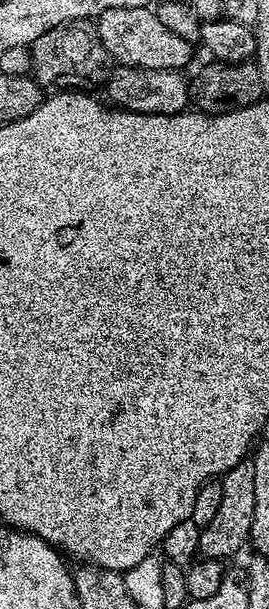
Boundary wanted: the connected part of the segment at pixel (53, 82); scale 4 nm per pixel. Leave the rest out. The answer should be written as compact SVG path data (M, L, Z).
M75 20L54 30L46 30L42 38L31 45L32 71L37 84L45 90L92 90L95 84L107 85L112 74L112 55L102 46L95 23L90 20Z

